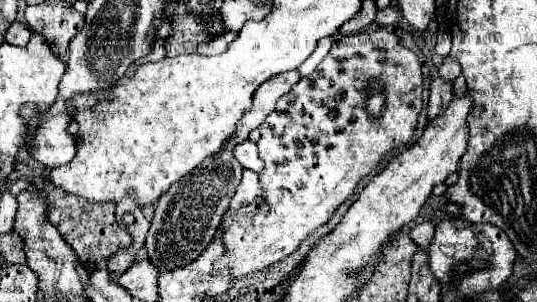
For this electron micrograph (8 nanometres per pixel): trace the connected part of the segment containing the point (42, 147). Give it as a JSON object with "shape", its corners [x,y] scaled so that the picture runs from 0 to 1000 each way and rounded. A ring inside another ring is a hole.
{"shape":[[[125,377],[84,384],[65,430],[65,477],[61,523],[80,543],[80,556],[95,563],[114,543],[132,536],[140,517],[140,457],[125,437],[132,391]]]}

